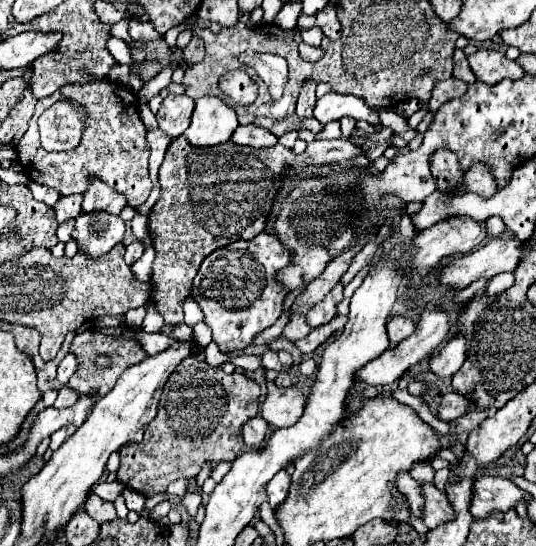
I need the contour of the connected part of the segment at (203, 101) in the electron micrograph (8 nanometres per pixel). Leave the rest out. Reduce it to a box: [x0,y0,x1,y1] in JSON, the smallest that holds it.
[185,97,237,147]

